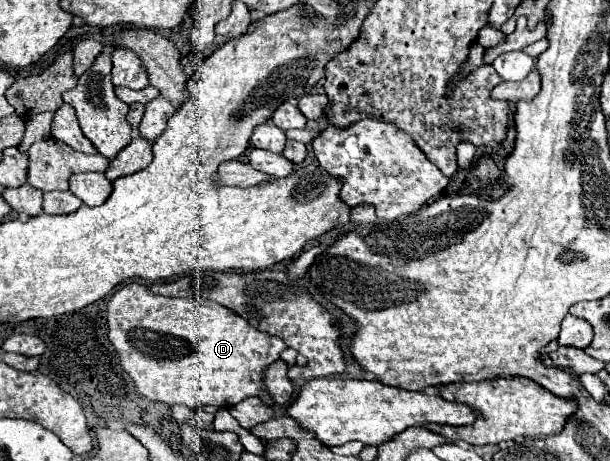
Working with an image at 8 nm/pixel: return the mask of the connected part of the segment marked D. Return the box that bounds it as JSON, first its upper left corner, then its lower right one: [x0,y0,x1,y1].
[107,281,285,411]

